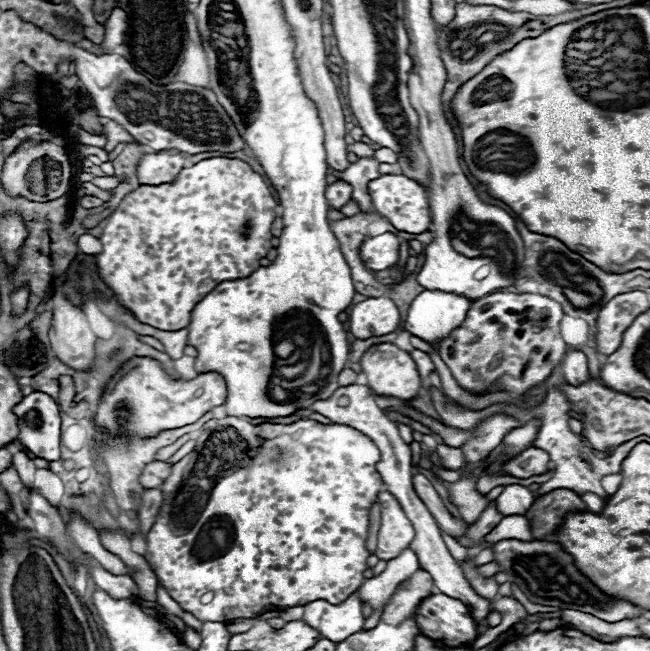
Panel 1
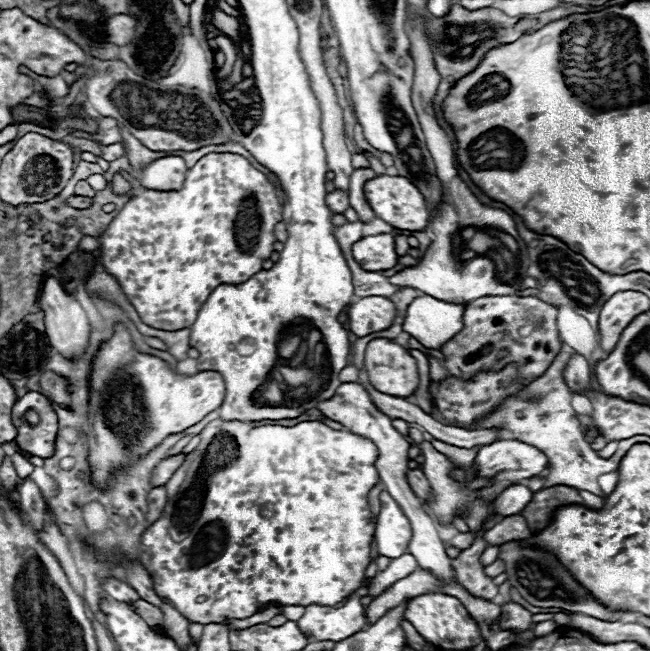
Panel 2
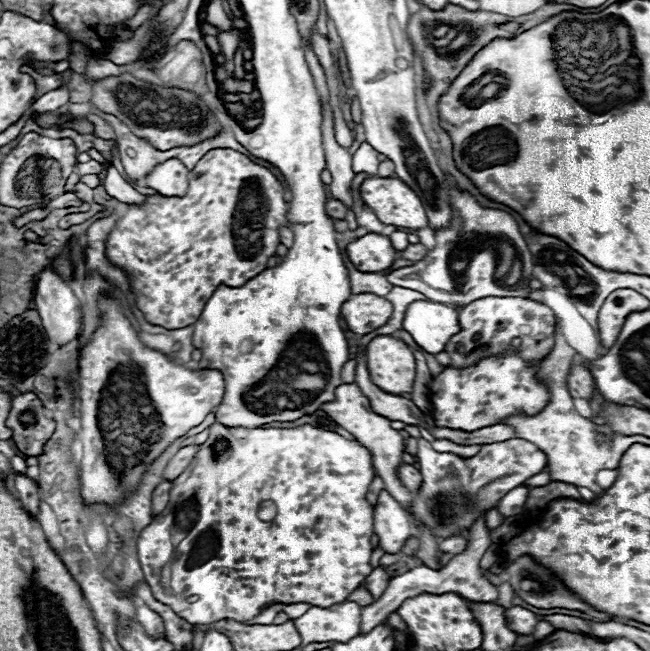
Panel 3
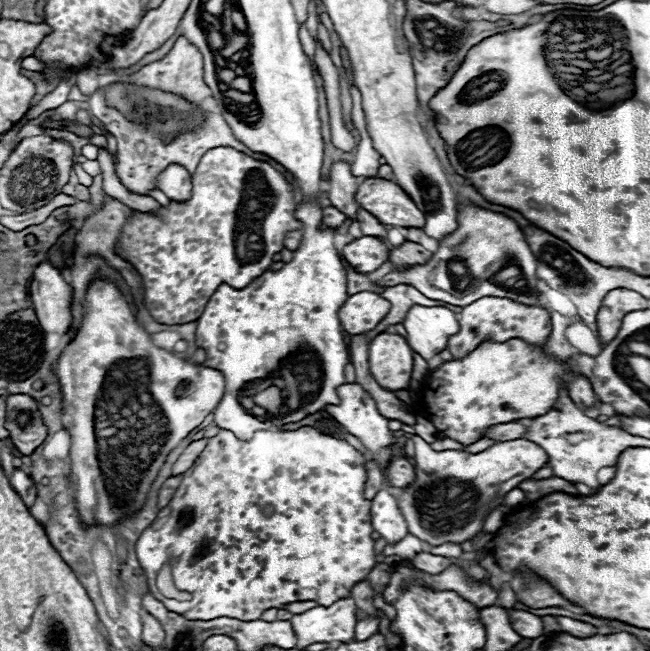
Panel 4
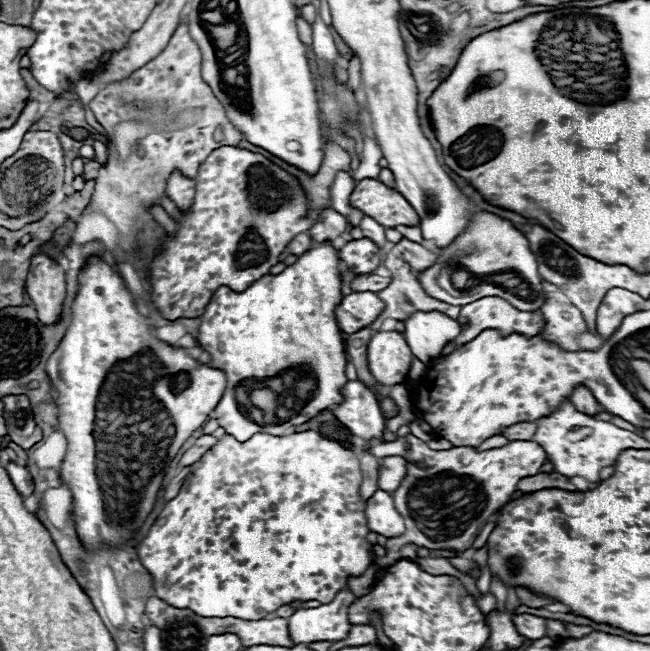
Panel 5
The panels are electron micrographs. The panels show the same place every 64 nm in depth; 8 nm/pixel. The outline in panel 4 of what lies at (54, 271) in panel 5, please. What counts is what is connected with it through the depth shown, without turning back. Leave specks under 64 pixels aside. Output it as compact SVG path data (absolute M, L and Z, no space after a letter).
M48 262L36 266L30 280L30 300L46 332L68 334L72 328L72 288L60 270Z

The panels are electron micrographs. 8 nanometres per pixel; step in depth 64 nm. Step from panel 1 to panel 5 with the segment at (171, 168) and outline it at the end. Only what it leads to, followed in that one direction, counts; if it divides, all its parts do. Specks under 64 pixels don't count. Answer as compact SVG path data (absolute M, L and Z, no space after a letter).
M172 172L166 182L166 194L180 210L188 210L192 206L194 188L196 188L194 180L186 178L182 172Z

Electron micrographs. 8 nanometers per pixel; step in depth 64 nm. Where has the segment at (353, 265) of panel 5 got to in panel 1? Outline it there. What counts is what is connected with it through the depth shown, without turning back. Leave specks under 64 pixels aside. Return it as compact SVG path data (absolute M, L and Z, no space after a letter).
M390 232L380 234L376 238L368 238L360 246L360 256L364 264L374 272L380 272L398 264L398 252L400 252L400 240Z

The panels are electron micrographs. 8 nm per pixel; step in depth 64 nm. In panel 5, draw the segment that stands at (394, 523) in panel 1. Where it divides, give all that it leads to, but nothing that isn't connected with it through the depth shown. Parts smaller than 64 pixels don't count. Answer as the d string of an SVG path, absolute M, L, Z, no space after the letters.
M378 490L366 506L366 518L368 518L368 528L372 532L378 532L386 538L400 536L404 532L404 520L394 508L394 500L388 492Z

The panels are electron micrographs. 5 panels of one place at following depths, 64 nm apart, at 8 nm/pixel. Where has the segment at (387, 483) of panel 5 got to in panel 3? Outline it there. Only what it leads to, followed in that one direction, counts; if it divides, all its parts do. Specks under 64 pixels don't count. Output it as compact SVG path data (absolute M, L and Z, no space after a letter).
M402 464L400 470L398 470L398 476L400 476L402 484L404 484L410 492L418 492L418 490L420 490L420 486L422 486L422 474L420 474L420 470L416 470L414 466Z

